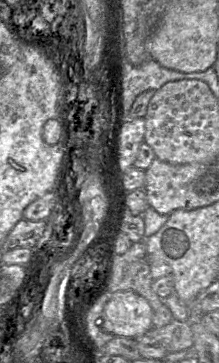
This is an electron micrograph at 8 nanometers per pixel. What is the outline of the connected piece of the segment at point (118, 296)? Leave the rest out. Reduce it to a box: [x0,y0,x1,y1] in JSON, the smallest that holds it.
[104,290,153,339]

